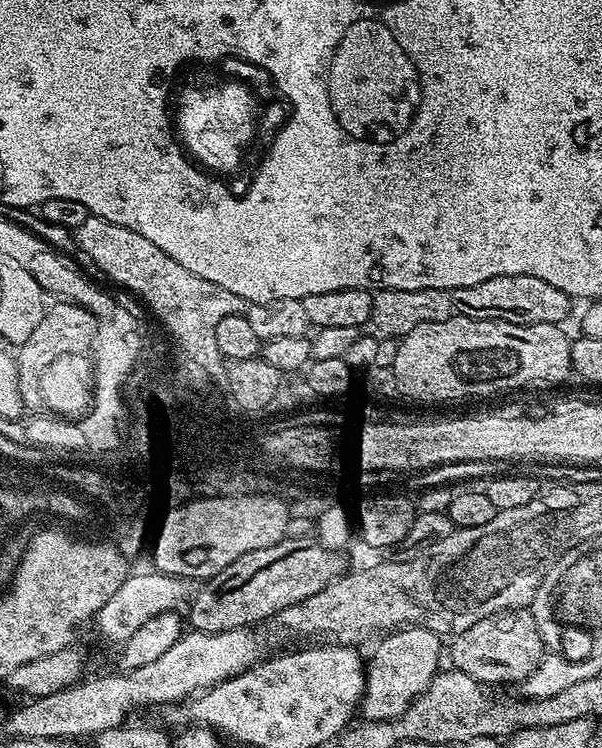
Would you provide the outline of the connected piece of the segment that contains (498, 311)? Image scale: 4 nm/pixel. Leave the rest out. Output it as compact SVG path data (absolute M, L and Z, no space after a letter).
M502 274L498 278L486 278L486 282L478 282L478 286L451 289L451 293L455 315L479 320L505 320L511 324L563 325L574 307L572 297L558 290L558 286L550 286L550 282L542 282L542 278L530 278L530 274Z

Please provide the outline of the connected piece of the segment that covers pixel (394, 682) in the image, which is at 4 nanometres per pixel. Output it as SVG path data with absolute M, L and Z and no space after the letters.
M408 626L385 635L381 640L365 663L364 693L360 703L364 720L384 721L401 716L413 698L428 688L439 669L442 642L435 632Z

